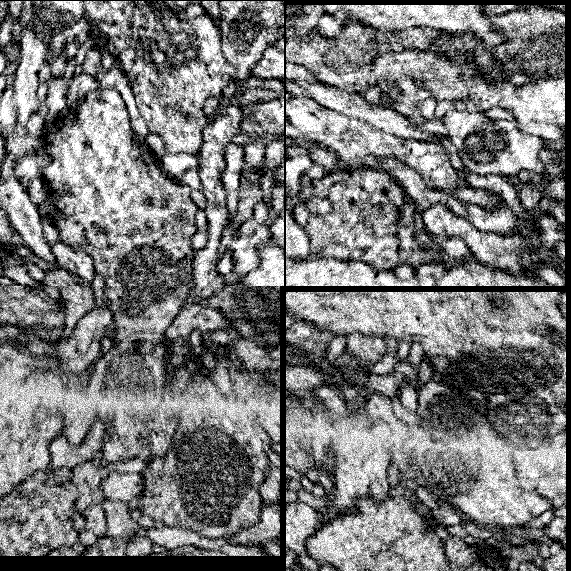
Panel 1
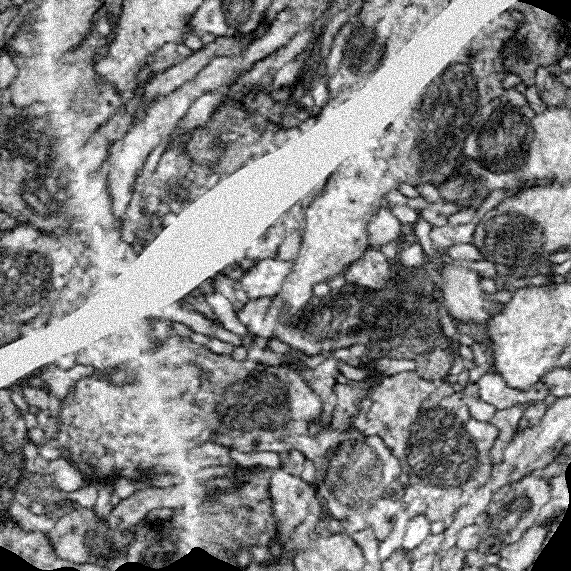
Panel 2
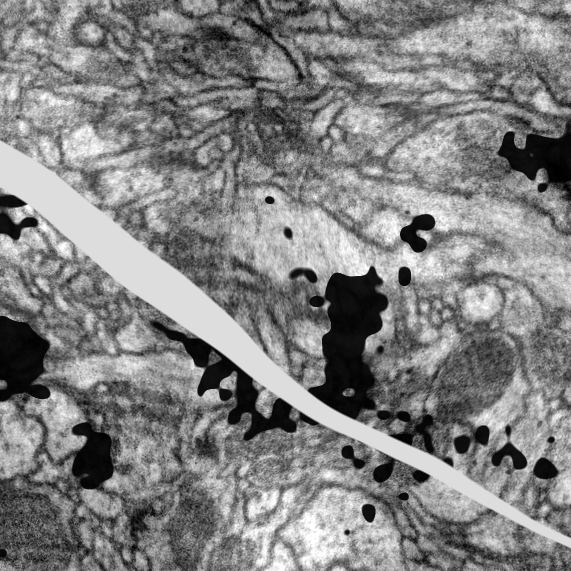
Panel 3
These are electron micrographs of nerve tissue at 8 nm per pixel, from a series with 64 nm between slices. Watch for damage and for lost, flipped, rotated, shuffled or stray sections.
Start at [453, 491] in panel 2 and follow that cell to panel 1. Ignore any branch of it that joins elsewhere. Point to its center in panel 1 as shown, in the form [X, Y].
[209, 486]

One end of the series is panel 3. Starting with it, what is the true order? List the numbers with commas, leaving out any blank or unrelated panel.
3, 1, 2

